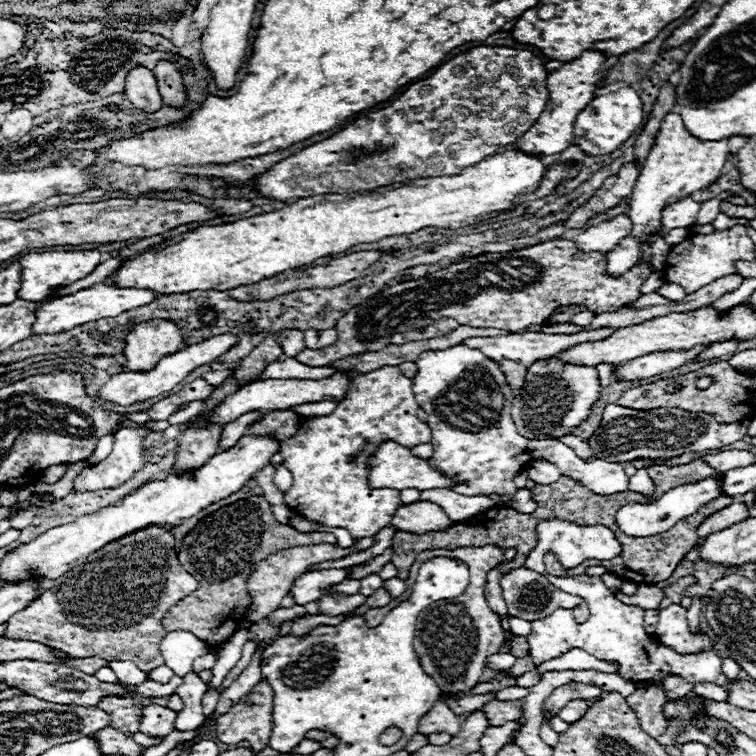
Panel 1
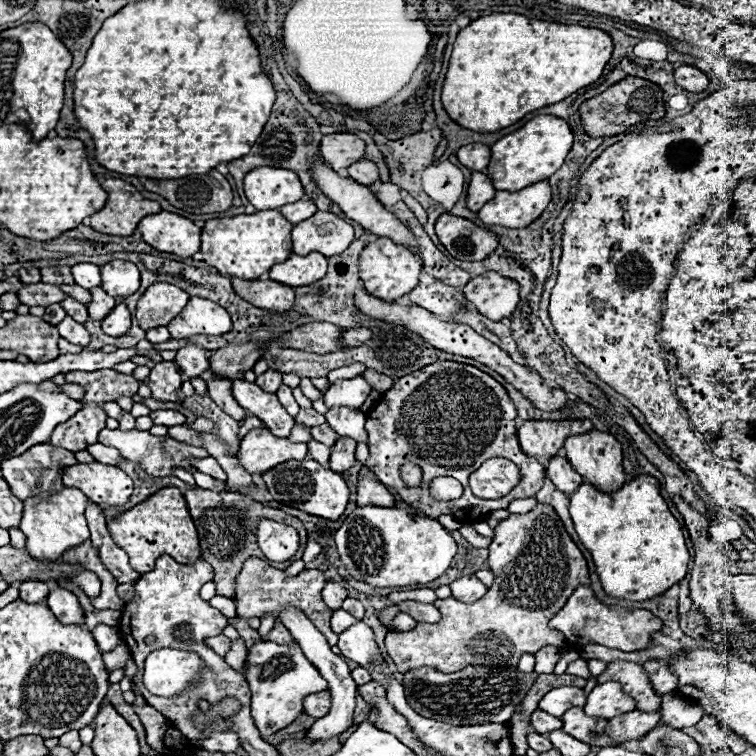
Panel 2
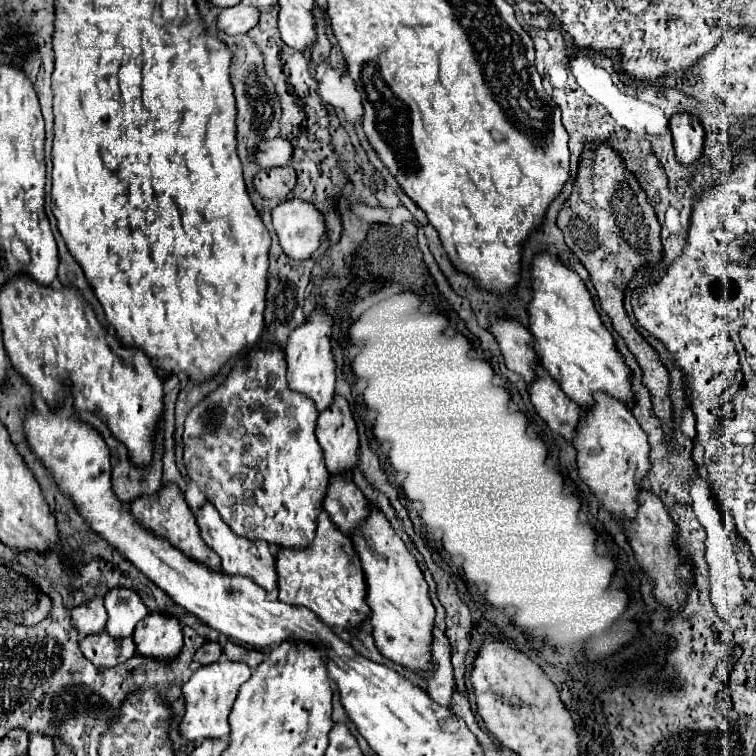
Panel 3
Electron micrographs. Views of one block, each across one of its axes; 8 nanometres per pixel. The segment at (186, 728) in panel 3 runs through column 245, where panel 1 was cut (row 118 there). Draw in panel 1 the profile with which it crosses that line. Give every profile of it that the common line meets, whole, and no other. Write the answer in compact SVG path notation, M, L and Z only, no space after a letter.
M670 112L662 120L662 128L652 144L652 150L648 152L648 156L642 164L642 172L640 172L636 186L632 190L632 196L628 200L628 216L634 222L632 236L624 238L612 252L606 254L608 256L608 272L622 274L630 266L634 266L642 258L642 250L644 250L644 246L638 246L636 240L646 238L660 228L662 208L666 204L672 204L672 202L678 202L678 200L690 196L696 190L710 186L716 178L720 178L722 168L728 160L728 154L730 154L728 140L714 140L714 142L696 140L696 136L692 136L684 128L682 116L676 112Z

